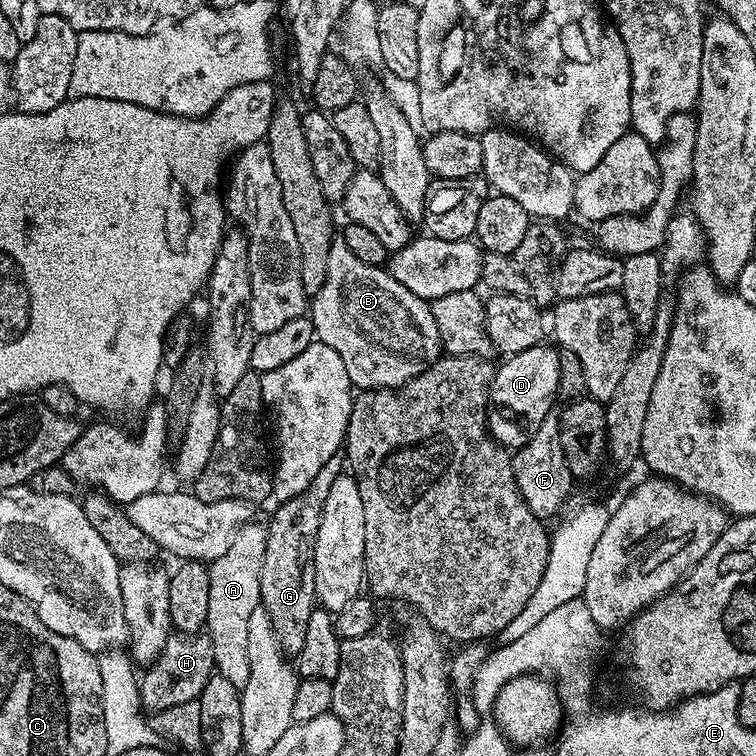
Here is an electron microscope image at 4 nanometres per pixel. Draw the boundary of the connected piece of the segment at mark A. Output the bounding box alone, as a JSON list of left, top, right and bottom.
[206,522,267,690]

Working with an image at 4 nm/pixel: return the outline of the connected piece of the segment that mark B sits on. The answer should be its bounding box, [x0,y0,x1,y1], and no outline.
[310,238,442,390]

